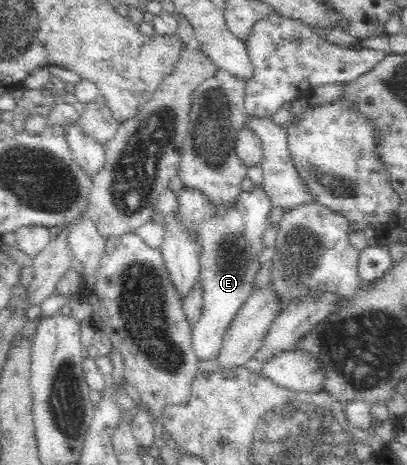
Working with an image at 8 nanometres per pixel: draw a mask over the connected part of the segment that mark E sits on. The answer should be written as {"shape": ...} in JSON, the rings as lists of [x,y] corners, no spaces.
{"shape":[[[257,187],[251,192],[244,191],[240,199],[236,200],[236,205],[232,209],[228,209],[222,217],[213,217],[207,208],[204,196],[199,191],[190,188],[180,190],[180,204],[184,208],[182,215],[186,218],[186,222],[192,223],[192,226],[201,231],[202,242],[204,242],[204,257],[199,273],[202,284],[204,284],[204,303],[202,313],[196,318],[191,327],[191,344],[199,361],[212,361],[218,355],[223,333],[228,327],[232,316],[240,309],[244,299],[255,288],[254,274],[260,269],[257,257],[260,251],[264,249],[261,240],[267,229],[266,218],[272,205],[267,194]]]}

